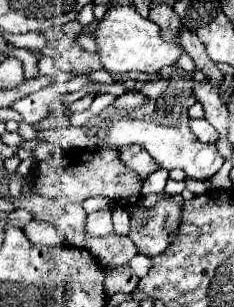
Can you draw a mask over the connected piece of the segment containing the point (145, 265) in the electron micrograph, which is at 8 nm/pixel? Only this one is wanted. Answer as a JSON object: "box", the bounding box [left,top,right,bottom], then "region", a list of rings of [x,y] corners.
{"box":[130,255,152,277],"region":[[[136,255],[134,259],[130,259],[130,267],[132,267],[132,271],[138,275],[138,277],[142,277],[144,273],[148,273],[148,269],[150,269],[150,263],[152,263],[152,259],[150,257],[146,257],[146,255]]]}

